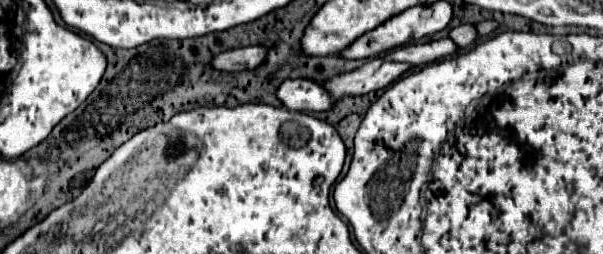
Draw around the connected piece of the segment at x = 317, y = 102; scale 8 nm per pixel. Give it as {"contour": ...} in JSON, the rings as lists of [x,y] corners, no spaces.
{"contour":[[[284,80],[278,86],[276,98],[282,102],[286,110],[300,110],[300,112],[322,112],[332,108],[332,98],[322,86],[314,80]]]}

